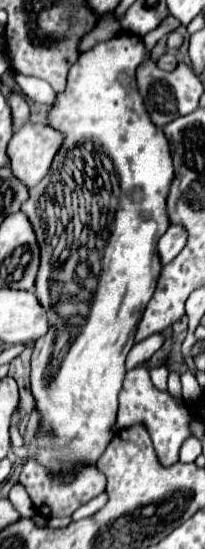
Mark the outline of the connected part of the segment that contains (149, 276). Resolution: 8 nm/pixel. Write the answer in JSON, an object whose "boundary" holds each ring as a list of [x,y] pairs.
{"boundary":[[[129,32],[115,34],[111,40],[95,44],[71,66],[65,92],[57,94],[47,112],[47,116],[81,120],[81,144],[91,142],[113,160],[123,198],[115,212],[115,226],[101,260],[99,286],[91,308],[51,306],[49,276],[53,270],[53,248],[45,240],[41,218],[37,216],[37,200],[45,192],[51,174],[31,188],[29,198],[21,204],[21,212],[31,220],[41,246],[35,294],[49,318],[49,332],[35,342],[31,358],[31,390],[37,410],[41,410],[45,418],[43,428],[53,432],[53,436],[33,438],[27,450],[21,448],[17,452],[27,460],[63,460],[63,468],[73,468],[73,462],[97,462],[113,438],[111,424],[117,416],[117,396],[127,372],[125,356],[135,344],[133,336],[137,324],[159,280],[161,258],[157,242],[171,224],[167,218],[167,196],[175,176],[171,150],[163,128],[157,128],[151,122],[135,80],[135,72],[145,58],[145,42]]]}

